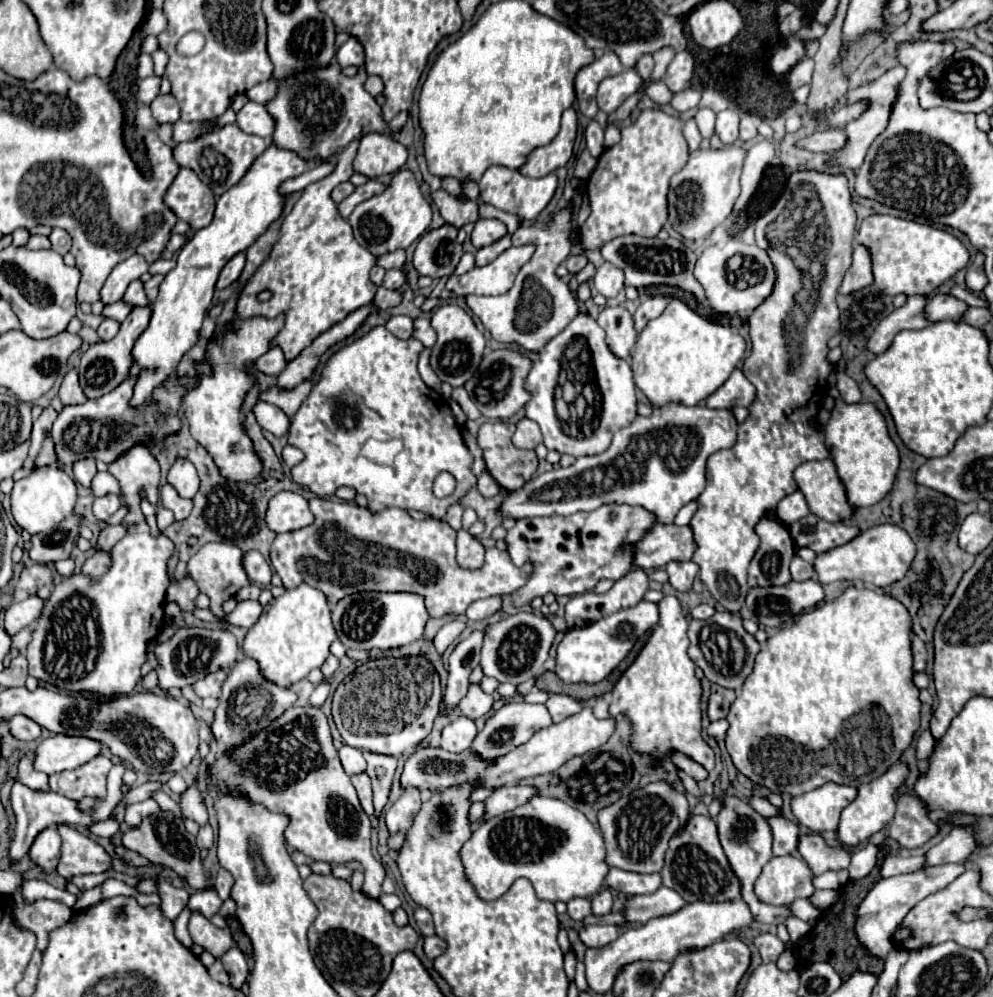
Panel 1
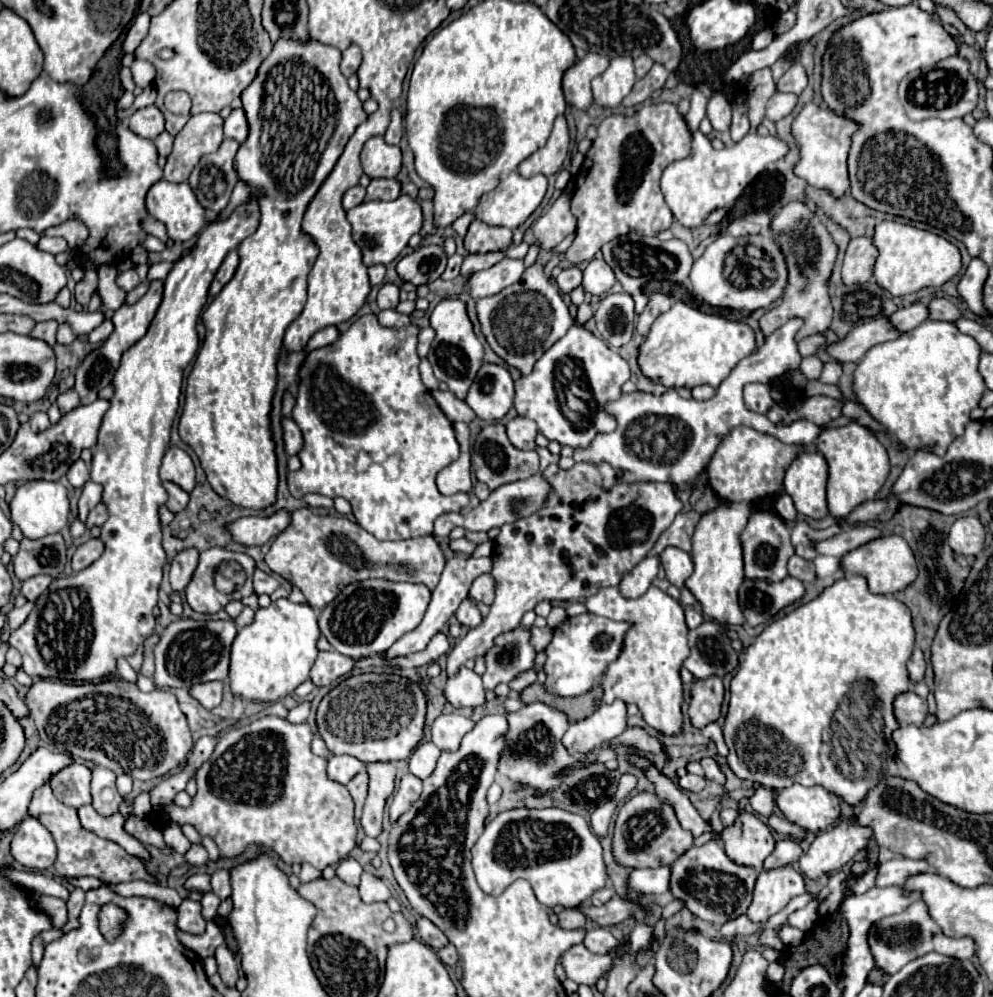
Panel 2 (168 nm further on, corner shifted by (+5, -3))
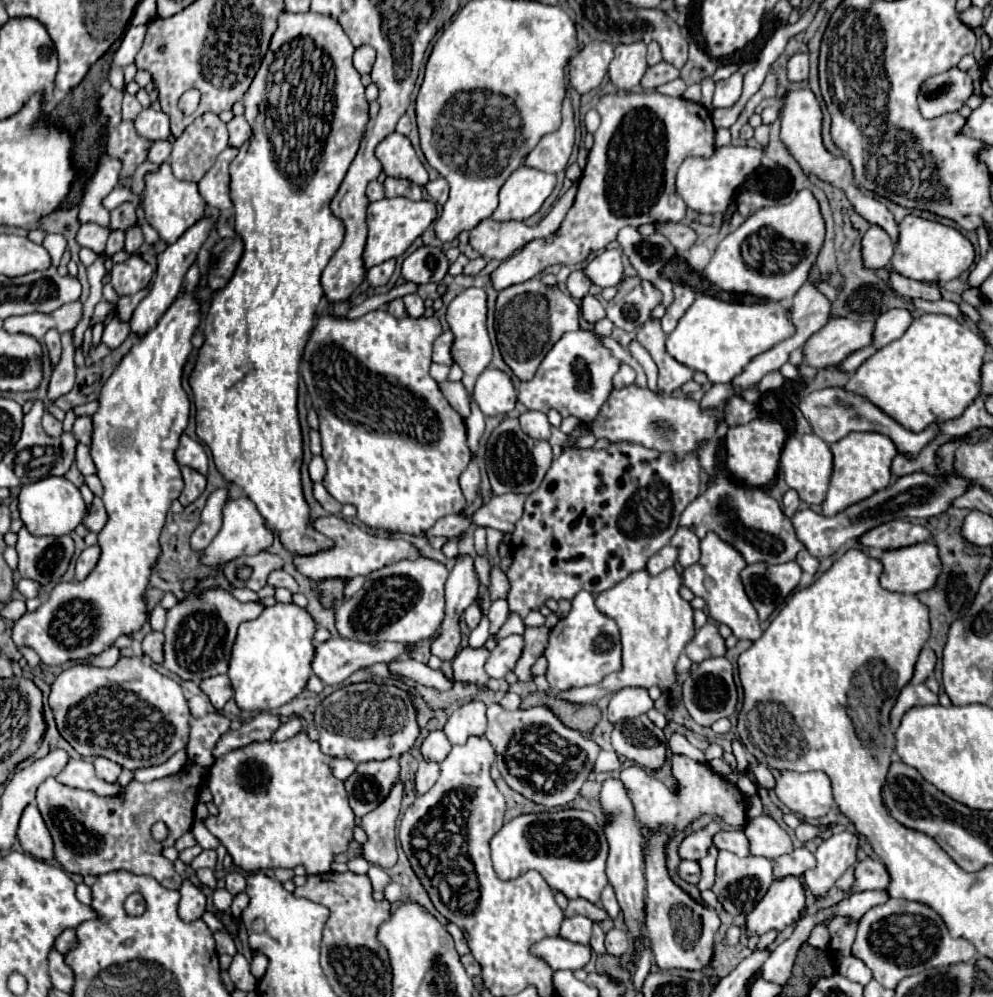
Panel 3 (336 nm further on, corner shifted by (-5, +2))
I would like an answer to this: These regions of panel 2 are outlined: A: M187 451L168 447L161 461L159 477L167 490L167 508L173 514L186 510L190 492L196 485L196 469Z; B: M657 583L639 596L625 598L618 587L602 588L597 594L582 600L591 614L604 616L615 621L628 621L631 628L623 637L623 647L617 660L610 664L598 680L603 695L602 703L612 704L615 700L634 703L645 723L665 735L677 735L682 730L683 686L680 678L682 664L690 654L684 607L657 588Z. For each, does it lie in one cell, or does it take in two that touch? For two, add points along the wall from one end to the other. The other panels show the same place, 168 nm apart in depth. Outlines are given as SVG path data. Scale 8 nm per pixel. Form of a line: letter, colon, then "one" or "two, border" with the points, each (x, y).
A: two, border (162, 481), (173, 481), (189, 493)
B: one

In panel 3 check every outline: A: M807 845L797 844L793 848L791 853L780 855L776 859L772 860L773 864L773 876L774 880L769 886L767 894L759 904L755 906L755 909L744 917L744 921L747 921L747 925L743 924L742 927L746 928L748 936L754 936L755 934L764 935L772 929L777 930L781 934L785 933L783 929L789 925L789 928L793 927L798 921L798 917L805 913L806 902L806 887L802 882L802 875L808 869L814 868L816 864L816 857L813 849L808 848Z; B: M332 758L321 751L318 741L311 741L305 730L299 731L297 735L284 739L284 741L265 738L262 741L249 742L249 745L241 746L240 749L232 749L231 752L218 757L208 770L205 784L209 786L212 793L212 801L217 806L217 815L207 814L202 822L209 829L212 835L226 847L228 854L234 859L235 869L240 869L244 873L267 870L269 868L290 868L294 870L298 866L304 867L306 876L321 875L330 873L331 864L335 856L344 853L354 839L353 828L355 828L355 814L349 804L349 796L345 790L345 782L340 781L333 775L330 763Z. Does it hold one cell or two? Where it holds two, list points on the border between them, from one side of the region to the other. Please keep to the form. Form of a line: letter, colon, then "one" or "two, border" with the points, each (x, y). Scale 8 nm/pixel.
A: two, border (774, 878), (787, 874), (794, 874), (801, 878)
B: one

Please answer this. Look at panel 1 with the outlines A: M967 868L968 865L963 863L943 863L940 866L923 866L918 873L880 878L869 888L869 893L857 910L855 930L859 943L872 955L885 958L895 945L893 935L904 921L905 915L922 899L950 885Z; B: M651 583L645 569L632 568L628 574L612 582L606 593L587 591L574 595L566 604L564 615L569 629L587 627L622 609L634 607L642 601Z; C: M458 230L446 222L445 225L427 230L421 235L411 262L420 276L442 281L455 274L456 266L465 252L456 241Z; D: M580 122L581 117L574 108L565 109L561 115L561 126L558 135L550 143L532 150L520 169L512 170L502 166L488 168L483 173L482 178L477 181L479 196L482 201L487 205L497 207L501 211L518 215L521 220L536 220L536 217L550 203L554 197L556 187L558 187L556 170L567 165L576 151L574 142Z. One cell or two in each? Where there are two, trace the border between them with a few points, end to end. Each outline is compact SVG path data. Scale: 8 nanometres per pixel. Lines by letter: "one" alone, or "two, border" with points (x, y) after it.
A: one
B: one
C: one
D: two, border (516, 170), (525, 176), (531, 177), (539, 177), (554, 172)

